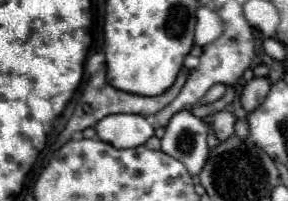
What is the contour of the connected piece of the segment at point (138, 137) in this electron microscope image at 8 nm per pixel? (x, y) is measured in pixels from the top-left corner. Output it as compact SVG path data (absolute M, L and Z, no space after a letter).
M113 114L95 124L97 138L115 148L135 148L153 136L153 126L145 116Z

